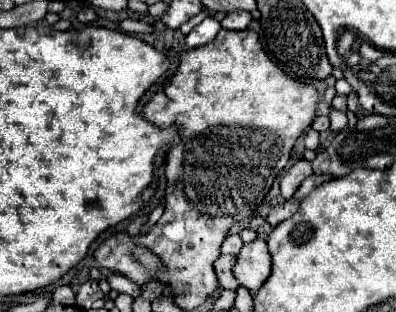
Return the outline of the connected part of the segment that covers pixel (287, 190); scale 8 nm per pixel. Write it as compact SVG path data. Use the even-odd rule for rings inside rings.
M301 158L301 160L297 160L297 162L283 174L283 180L281 180L281 194L283 194L283 198L289 200L289 198L295 194L295 190L299 188L299 184L301 184L307 176L311 176L311 162L305 160L305 158Z

